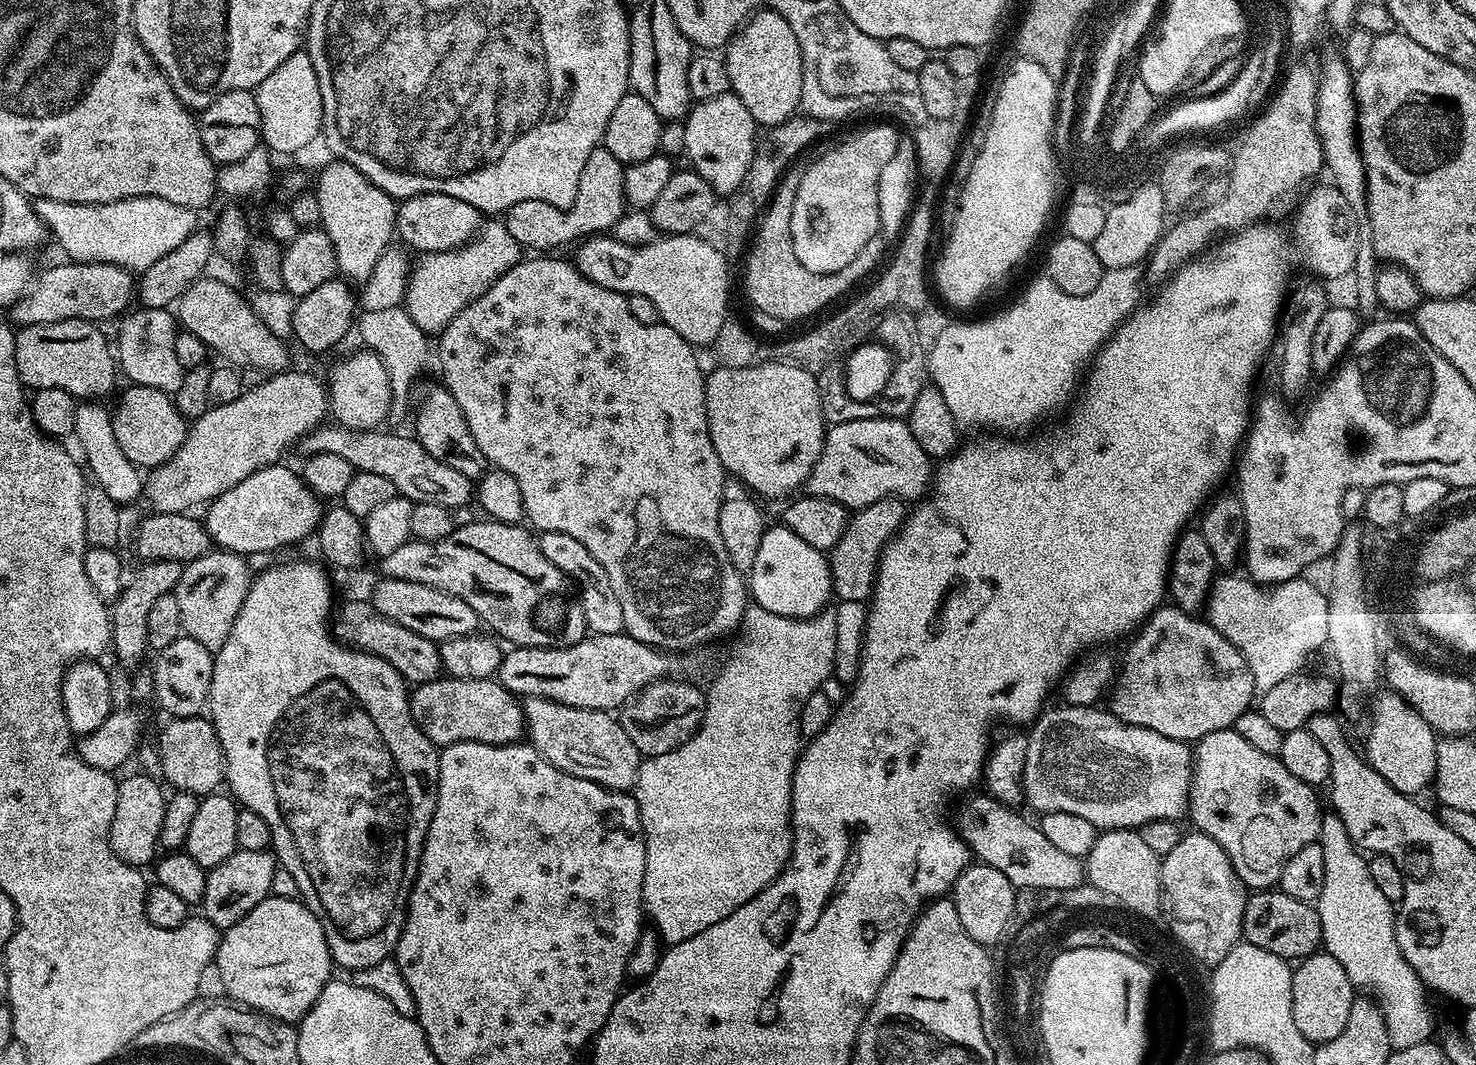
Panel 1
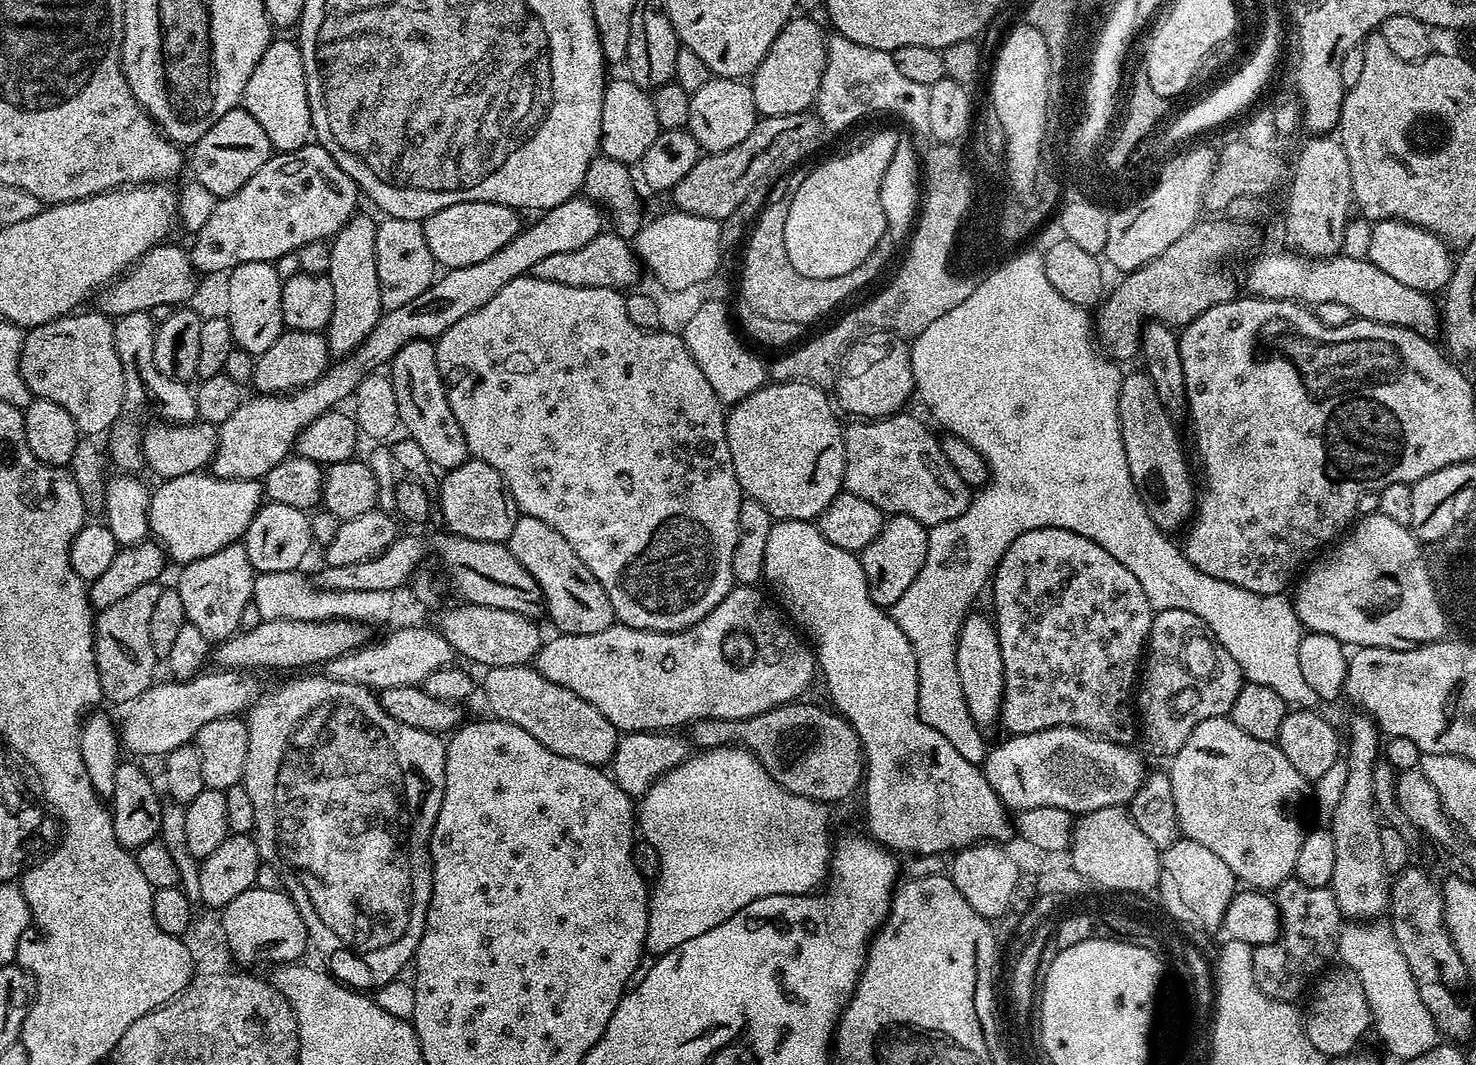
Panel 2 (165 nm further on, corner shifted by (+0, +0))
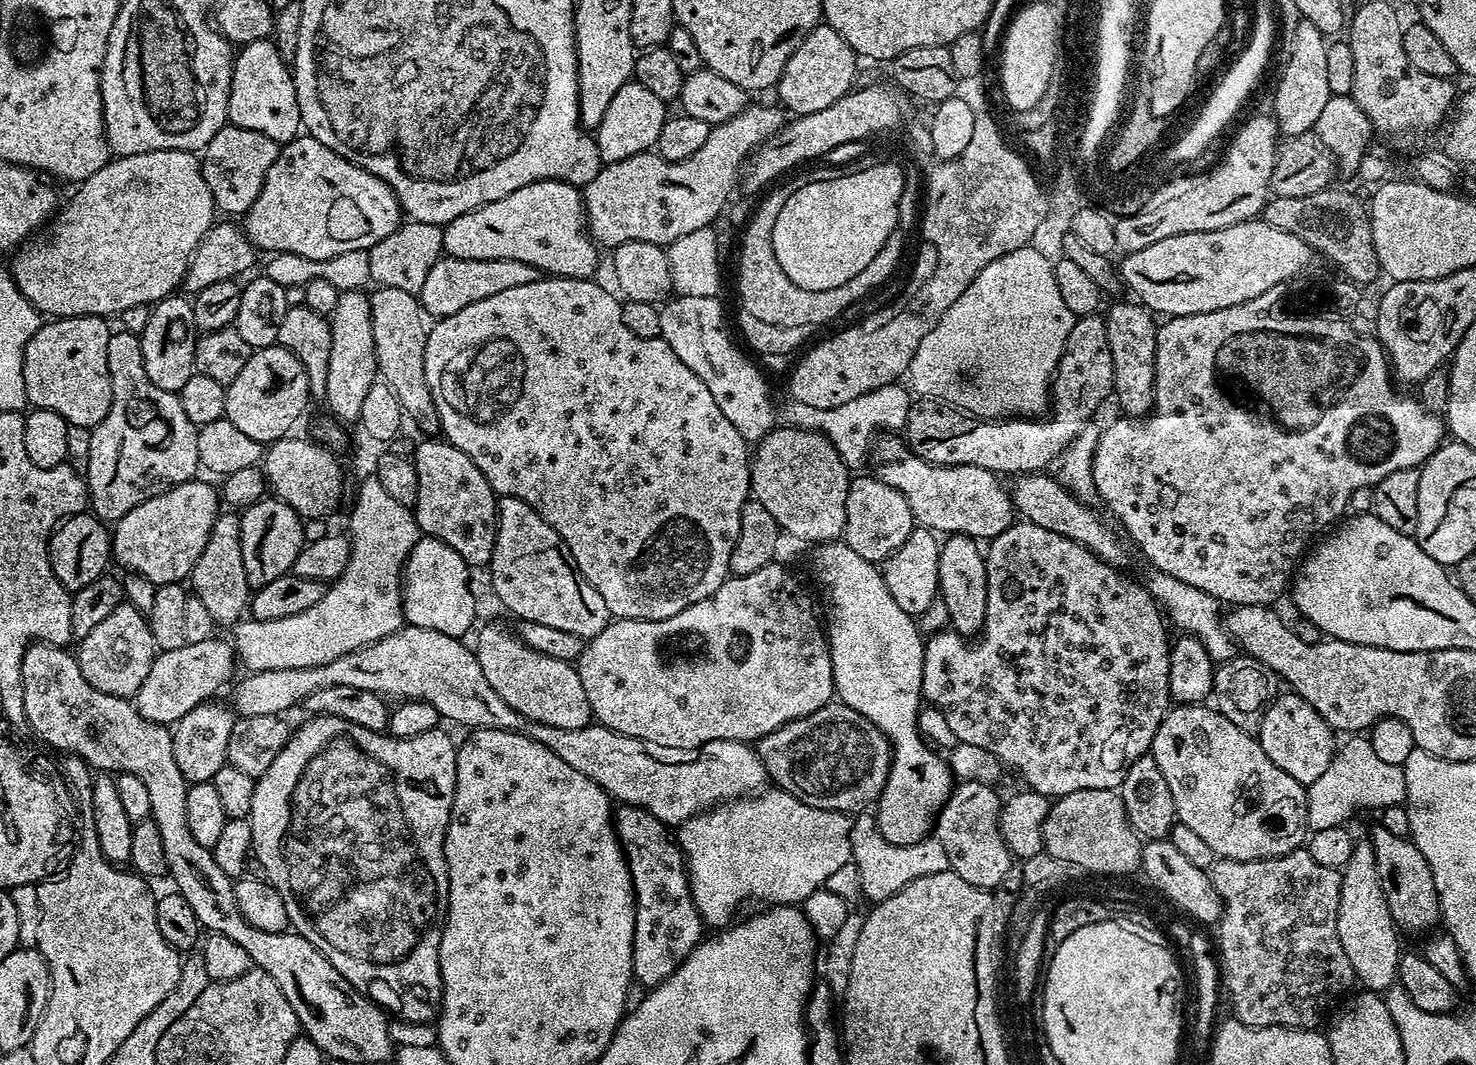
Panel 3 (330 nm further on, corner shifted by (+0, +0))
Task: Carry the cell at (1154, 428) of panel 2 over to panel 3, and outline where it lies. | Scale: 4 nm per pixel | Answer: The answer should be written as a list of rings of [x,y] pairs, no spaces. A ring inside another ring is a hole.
[[[1116,304],[1106,312],[1110,354],[1114,362],[1114,400],[1120,403],[1125,417],[1143,418],[1151,413],[1156,403],[1156,330],[1153,313],[1143,304]]]

